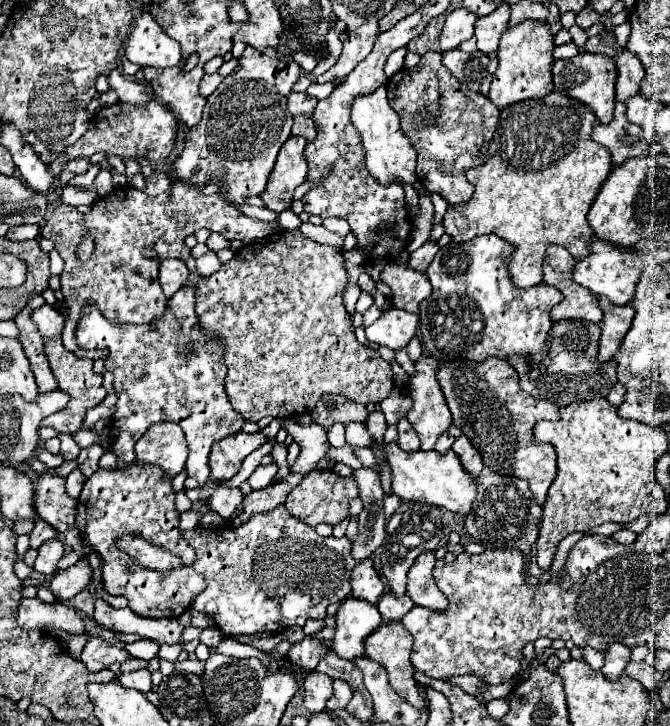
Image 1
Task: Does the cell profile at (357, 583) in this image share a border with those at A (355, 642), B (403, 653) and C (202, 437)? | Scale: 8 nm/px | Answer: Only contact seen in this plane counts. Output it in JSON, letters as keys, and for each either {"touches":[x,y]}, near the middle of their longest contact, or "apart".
{"A":{"touches":[363,600]},"B":"apart","C":"apart"}

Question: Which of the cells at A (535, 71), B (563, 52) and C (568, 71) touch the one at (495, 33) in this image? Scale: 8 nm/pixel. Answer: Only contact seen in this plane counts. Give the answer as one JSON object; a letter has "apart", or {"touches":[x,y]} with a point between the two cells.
{"A":{"touches":[500,38]},"B":"apart","C":"apart"}

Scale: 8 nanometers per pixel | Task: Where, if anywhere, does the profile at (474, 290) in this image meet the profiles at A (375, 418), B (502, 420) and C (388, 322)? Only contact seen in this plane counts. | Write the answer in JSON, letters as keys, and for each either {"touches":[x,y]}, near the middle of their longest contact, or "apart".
{"A":"apart","B":{"touches":[474,360]},"C":{"touches":[418,324]}}

